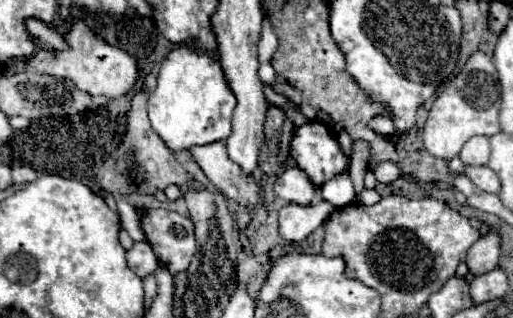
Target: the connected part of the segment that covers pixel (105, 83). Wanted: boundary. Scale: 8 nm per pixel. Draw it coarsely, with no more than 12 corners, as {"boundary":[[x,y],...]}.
{"boundary":[[79,19],[67,51],[41,49],[27,63],[107,99],[127,95],[137,61]]}

